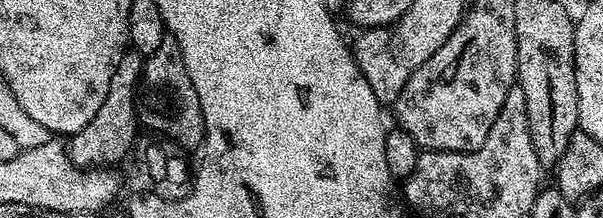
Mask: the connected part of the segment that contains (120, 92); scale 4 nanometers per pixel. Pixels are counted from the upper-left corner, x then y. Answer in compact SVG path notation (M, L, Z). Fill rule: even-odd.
M126 52L114 68L114 77L110 80L110 92L102 100L102 108L94 112L94 120L86 124L79 132L67 139L66 149L75 166L85 168L112 168L132 150L138 131L138 87L144 73L144 58L135 52Z

